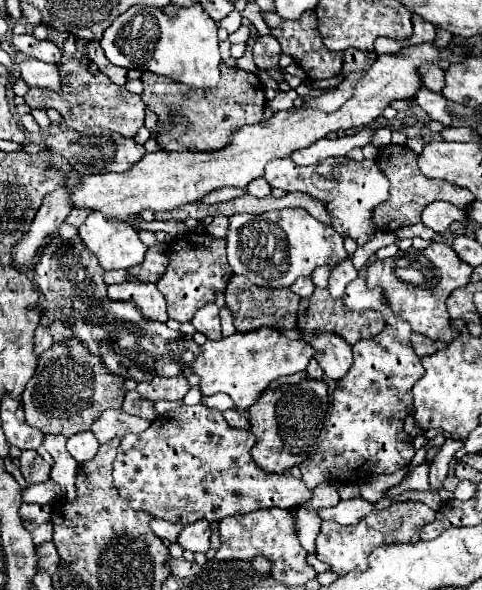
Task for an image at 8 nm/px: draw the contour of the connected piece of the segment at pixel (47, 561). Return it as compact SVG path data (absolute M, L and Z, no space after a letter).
M47 541L47 543L39 545L37 553L39 553L39 569L55 573L57 565L59 565L59 553L57 553L53 541Z

